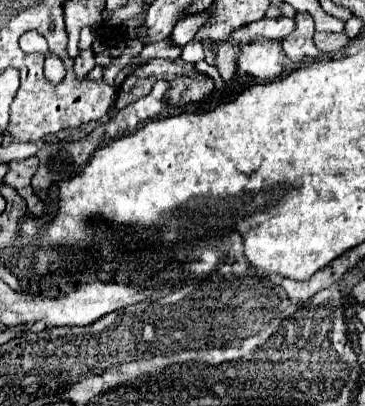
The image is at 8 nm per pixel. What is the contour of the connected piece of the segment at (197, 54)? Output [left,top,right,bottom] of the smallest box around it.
[182,42,206,64]

